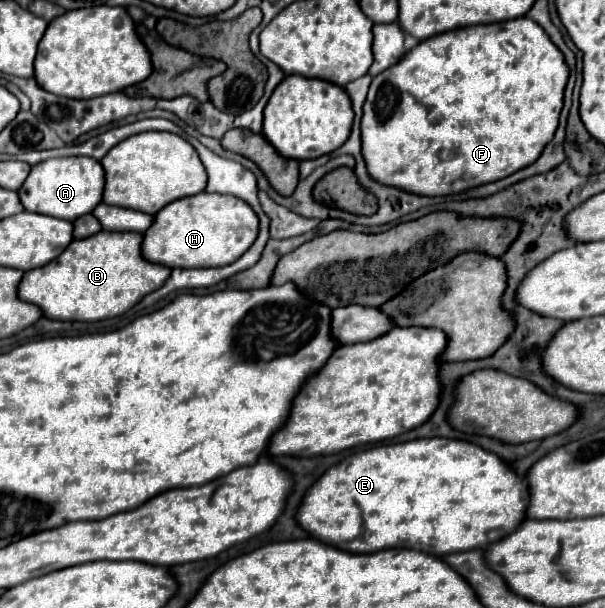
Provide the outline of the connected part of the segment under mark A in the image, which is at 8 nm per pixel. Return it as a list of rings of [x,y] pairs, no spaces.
[[[56,157],[34,165],[28,179],[22,183],[18,195],[26,211],[74,221],[80,215],[94,211],[94,205],[102,201],[102,189],[104,189],[104,169],[100,161],[92,157]]]

